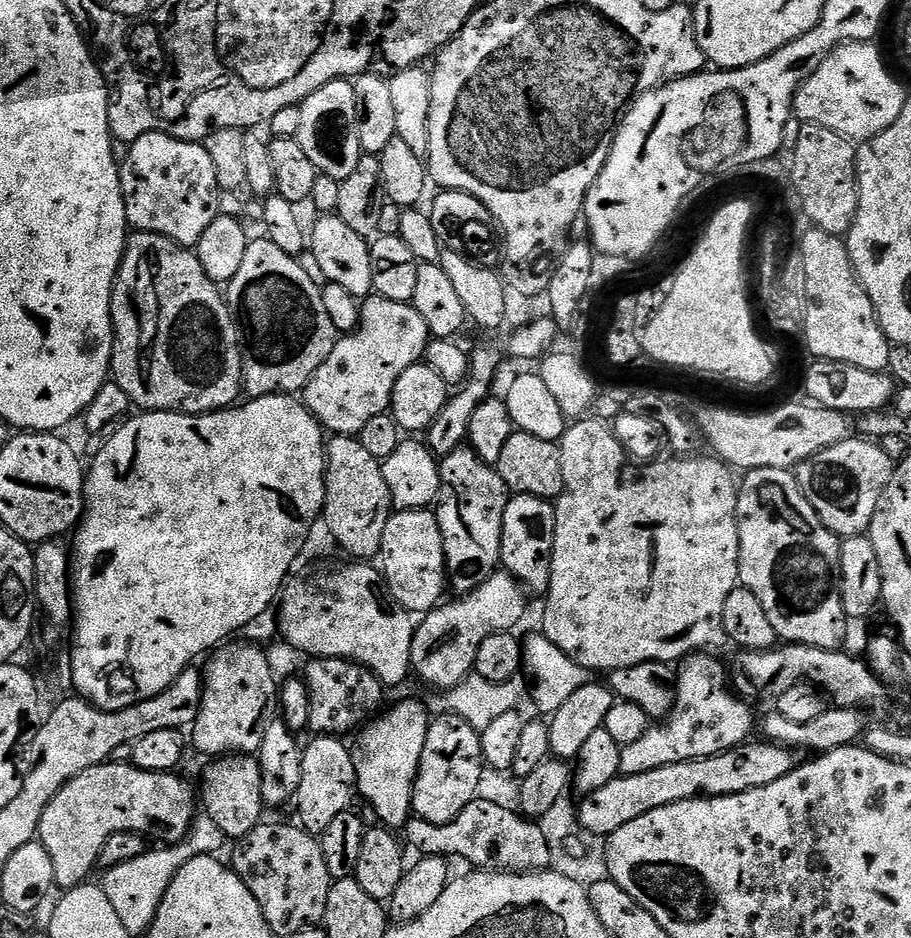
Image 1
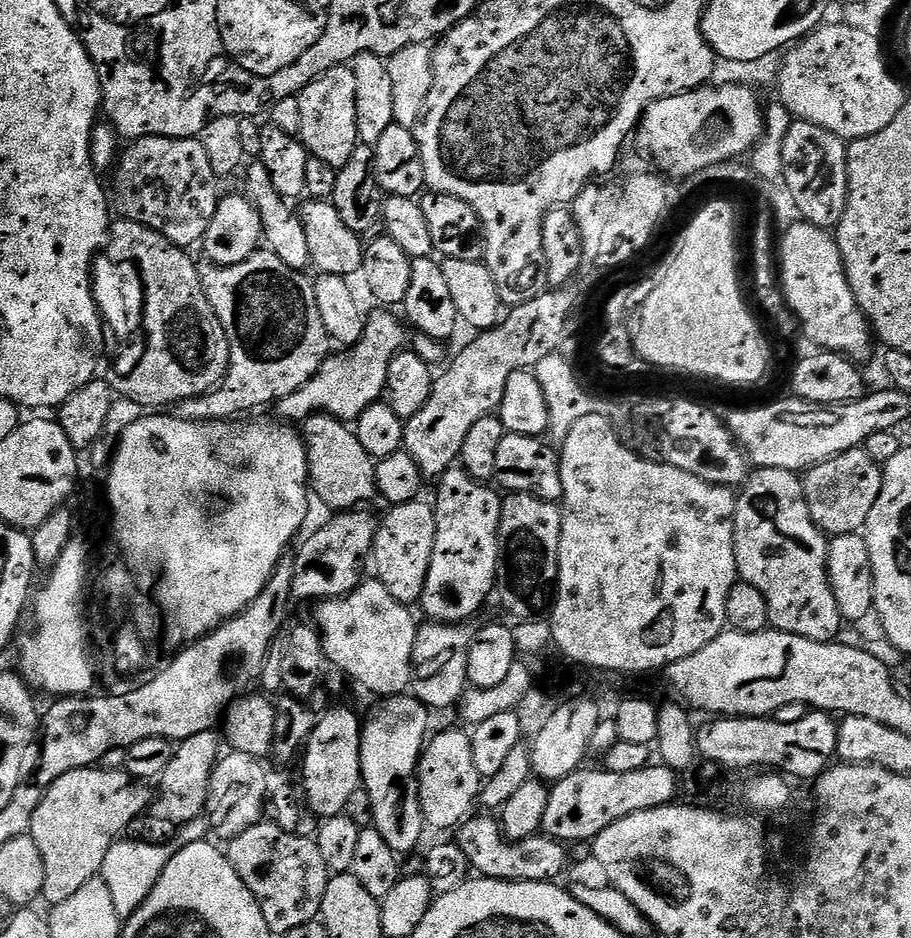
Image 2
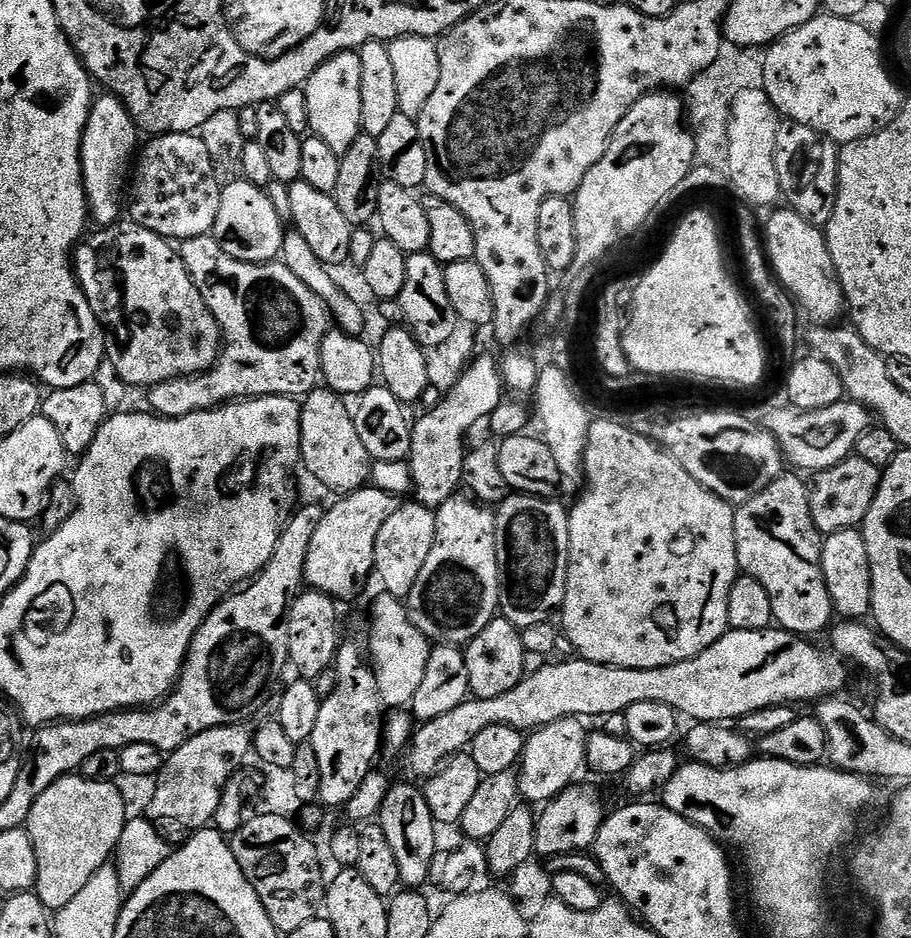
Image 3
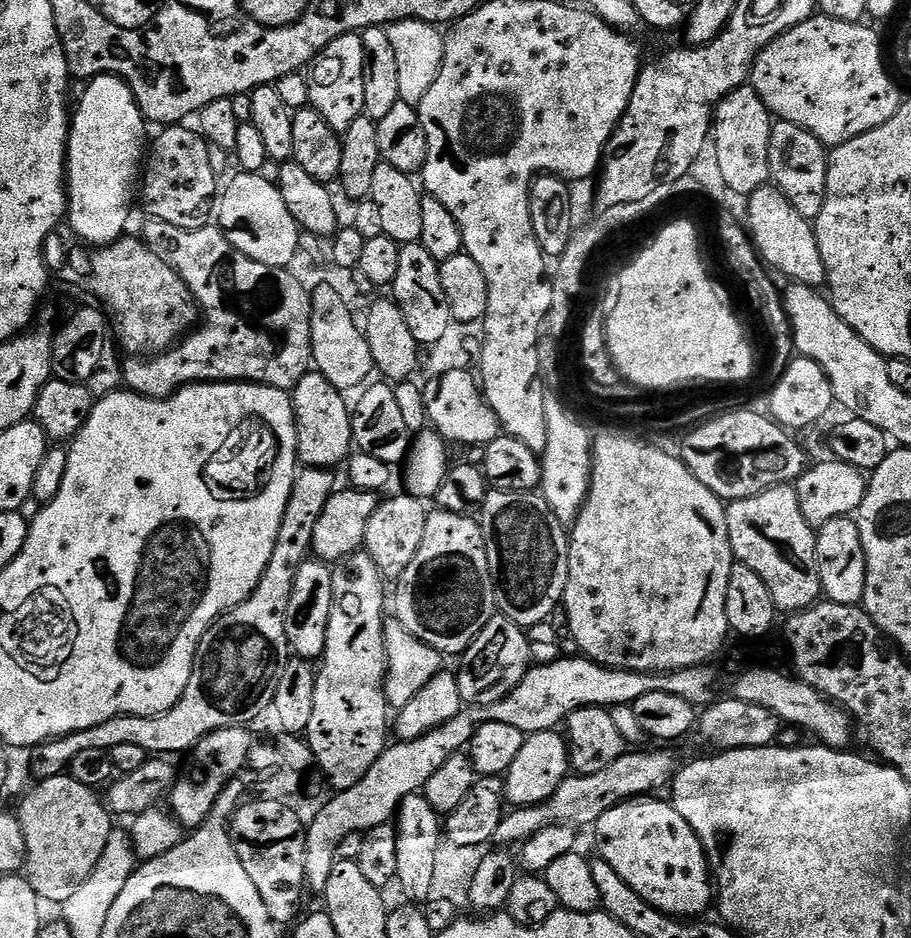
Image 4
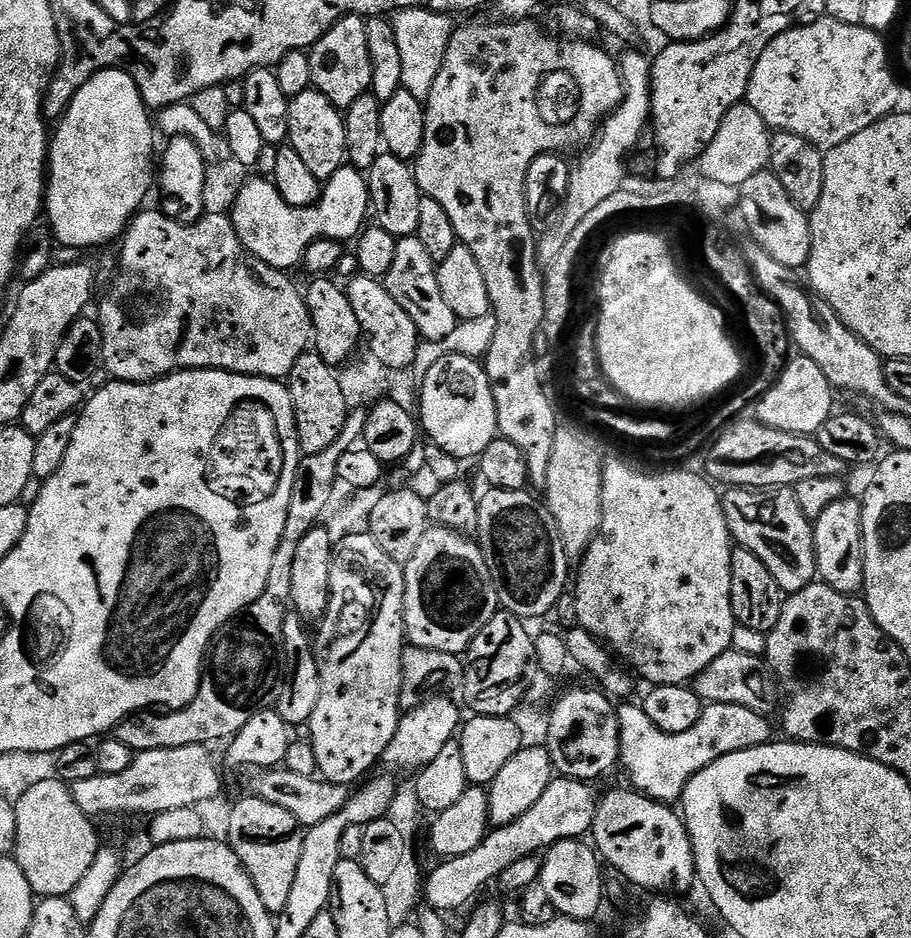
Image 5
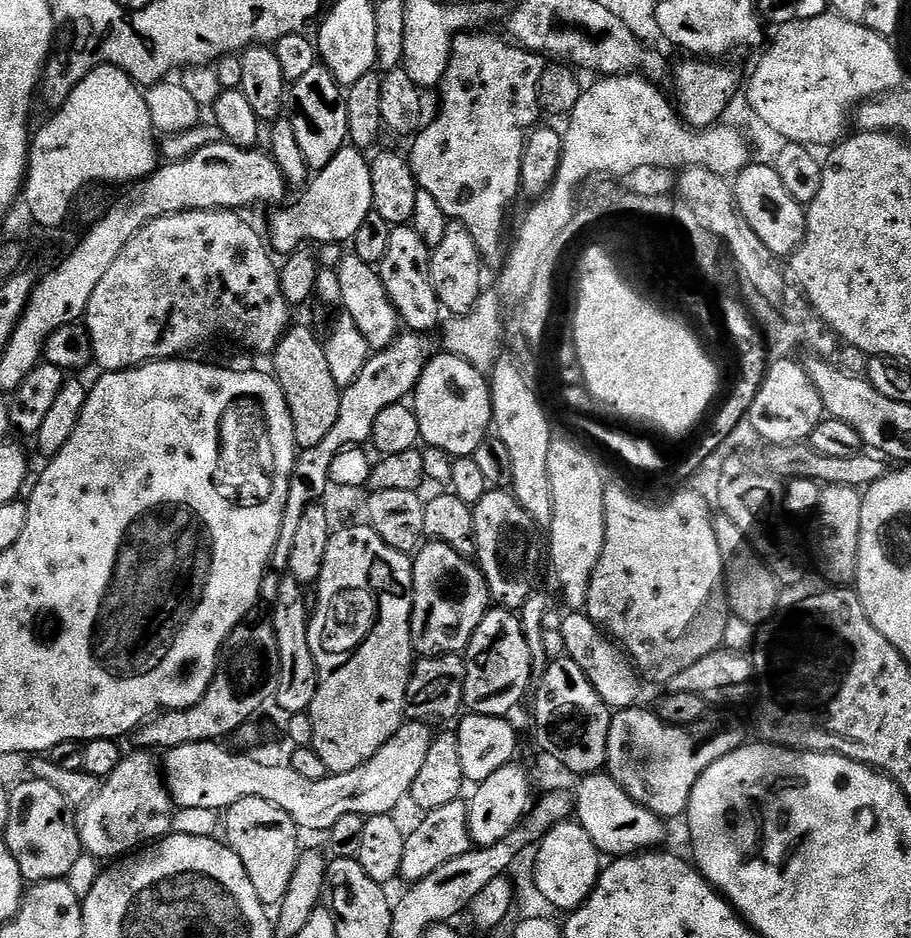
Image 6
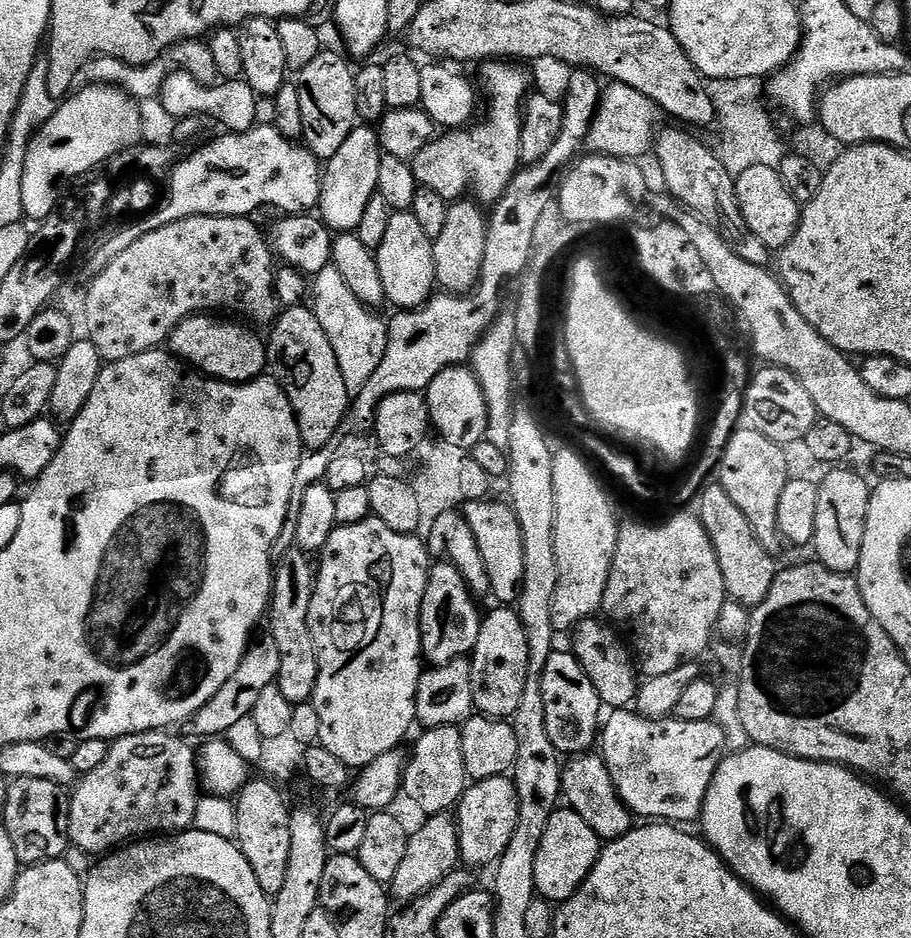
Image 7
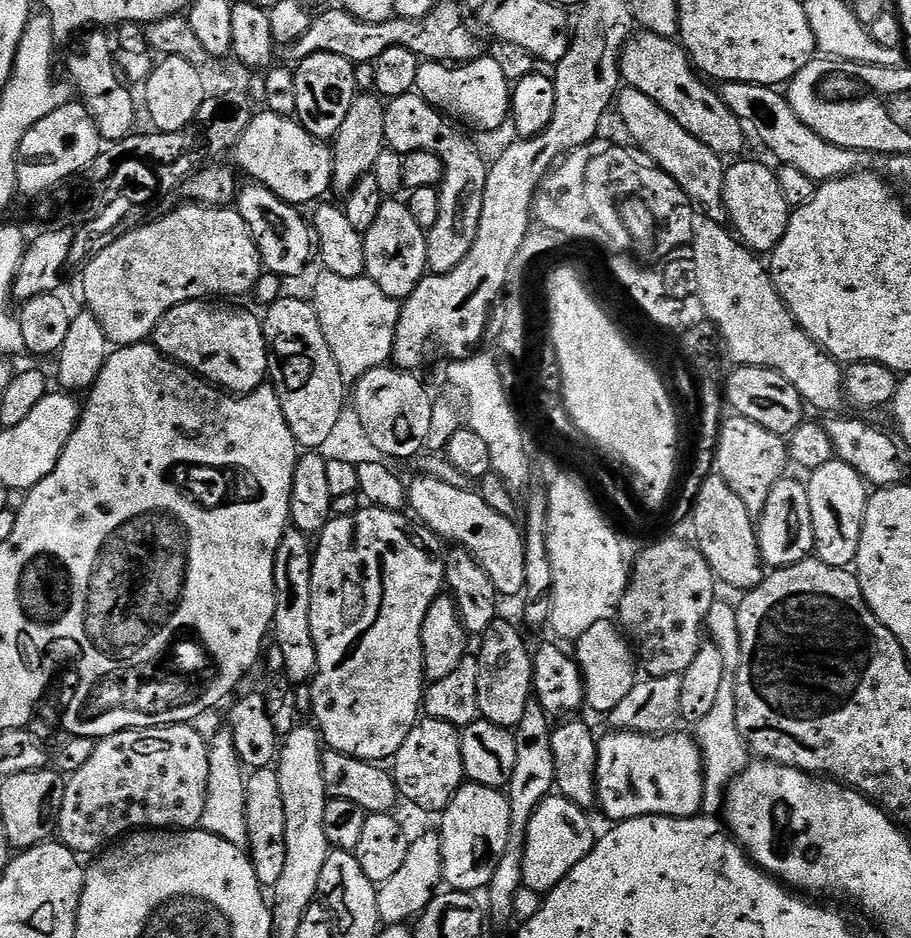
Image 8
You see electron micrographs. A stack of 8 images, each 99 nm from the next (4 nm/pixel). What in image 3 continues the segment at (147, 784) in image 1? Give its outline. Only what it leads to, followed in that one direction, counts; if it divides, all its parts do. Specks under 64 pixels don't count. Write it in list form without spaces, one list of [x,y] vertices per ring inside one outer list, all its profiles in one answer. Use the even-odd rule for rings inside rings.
[[[69,774],[55,780],[36,799],[28,815],[26,825],[30,842],[34,844],[34,858],[38,864],[34,893],[49,913],[63,910],[73,898],[94,878],[94,874],[104,864],[109,863],[115,853],[116,843],[122,838],[122,830],[130,813],[124,809],[124,796],[108,780],[87,780],[84,774]]]

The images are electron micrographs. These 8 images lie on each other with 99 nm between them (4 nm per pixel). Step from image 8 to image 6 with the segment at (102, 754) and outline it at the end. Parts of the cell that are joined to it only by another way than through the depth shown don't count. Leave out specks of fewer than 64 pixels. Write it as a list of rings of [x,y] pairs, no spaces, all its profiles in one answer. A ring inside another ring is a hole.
[[[132,750],[129,756],[128,753],[121,755],[118,766],[114,766],[114,774],[103,777],[100,789],[93,794],[90,802],[79,805],[75,813],[76,829],[81,849],[87,855],[95,856],[101,862],[112,862],[164,839],[172,832],[172,823],[178,809],[172,803],[172,795],[164,783],[161,761],[152,756],[155,755],[148,750]]]

